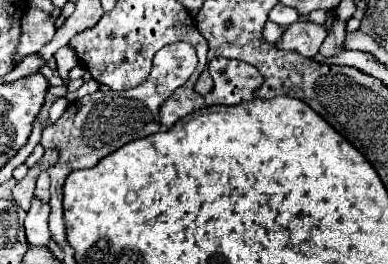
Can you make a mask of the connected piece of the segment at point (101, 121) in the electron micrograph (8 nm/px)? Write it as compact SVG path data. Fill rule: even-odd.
M174 43L160 49L153 59L152 70L144 85L134 87L130 91L112 91L112 89L98 89L92 95L86 95L68 105L64 115L52 125L42 131L42 145L44 149L56 149L58 161L48 169L52 185L50 185L50 233L58 241L58 245L66 245L66 227L62 215L62 185L70 171L94 167L102 157L114 153L122 145L154 135L160 131L160 105L178 89L188 77L194 73L198 63L194 47L188 43Z

